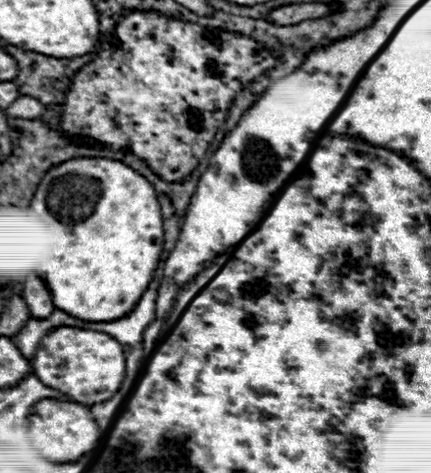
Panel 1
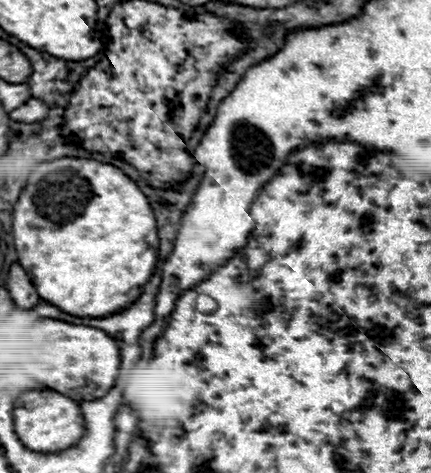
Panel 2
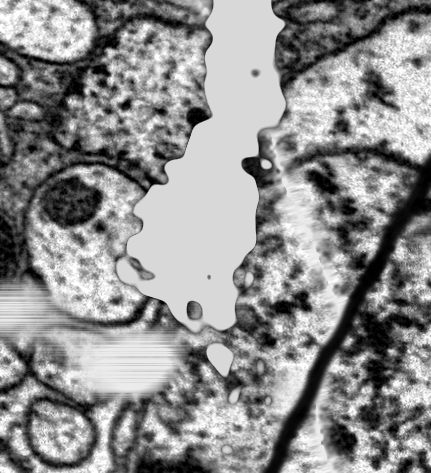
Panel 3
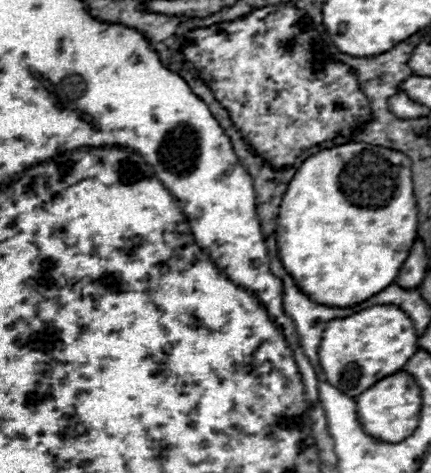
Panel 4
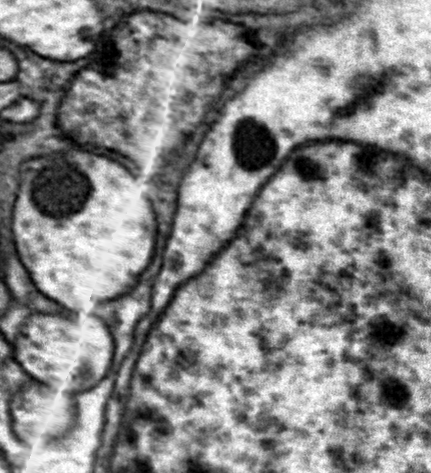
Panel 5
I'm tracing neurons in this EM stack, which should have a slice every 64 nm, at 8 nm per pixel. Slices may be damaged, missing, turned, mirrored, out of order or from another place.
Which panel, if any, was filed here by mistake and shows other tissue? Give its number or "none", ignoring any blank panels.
none

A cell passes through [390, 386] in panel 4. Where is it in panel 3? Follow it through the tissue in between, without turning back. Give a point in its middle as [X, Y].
[61, 435]

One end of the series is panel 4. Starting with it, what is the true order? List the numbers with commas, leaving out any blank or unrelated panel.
4, 5, 2, 1, 3

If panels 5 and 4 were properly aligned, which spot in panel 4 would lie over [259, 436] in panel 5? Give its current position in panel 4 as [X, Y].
[172, 441]

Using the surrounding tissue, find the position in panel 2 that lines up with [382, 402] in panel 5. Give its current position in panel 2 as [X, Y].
[387, 415]

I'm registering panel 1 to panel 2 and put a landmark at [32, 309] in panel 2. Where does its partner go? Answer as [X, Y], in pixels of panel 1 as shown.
[45, 314]

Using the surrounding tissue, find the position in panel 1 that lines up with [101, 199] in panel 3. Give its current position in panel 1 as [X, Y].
[103, 196]

